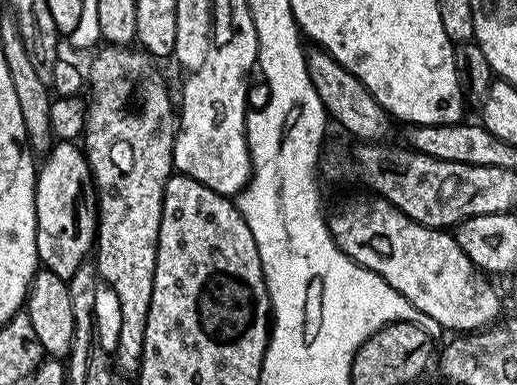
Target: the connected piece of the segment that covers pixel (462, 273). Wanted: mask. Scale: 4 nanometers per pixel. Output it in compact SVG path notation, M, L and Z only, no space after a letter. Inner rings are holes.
M370 197L371 199L351 199L348 203L343 203L335 212L326 216L327 226L331 229L331 236L335 238L335 244L346 253L355 263L360 263L365 269L369 269L373 273L377 273L385 280L393 289L397 289L397 293L401 294L421 313L425 313L425 317L433 317L433 321L437 321L437 325L444 332L455 331L451 333L470 333L473 331L481 331L485 327L490 327L492 323L500 318L499 315L499 295L491 288L492 280L484 277L477 270L474 263L465 252L461 249L461 245L457 245L454 234L450 230L440 229L438 227L426 227L417 221L413 221L405 213L401 213L401 209L397 209L389 202L388 199L378 197Z

